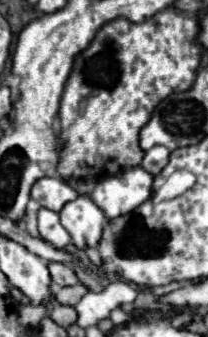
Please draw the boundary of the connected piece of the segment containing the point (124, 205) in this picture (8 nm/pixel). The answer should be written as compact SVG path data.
M133 167L121 171L119 175L105 177L87 197L103 209L107 219L115 219L145 203L151 197L151 183L153 175L149 175L143 167Z

